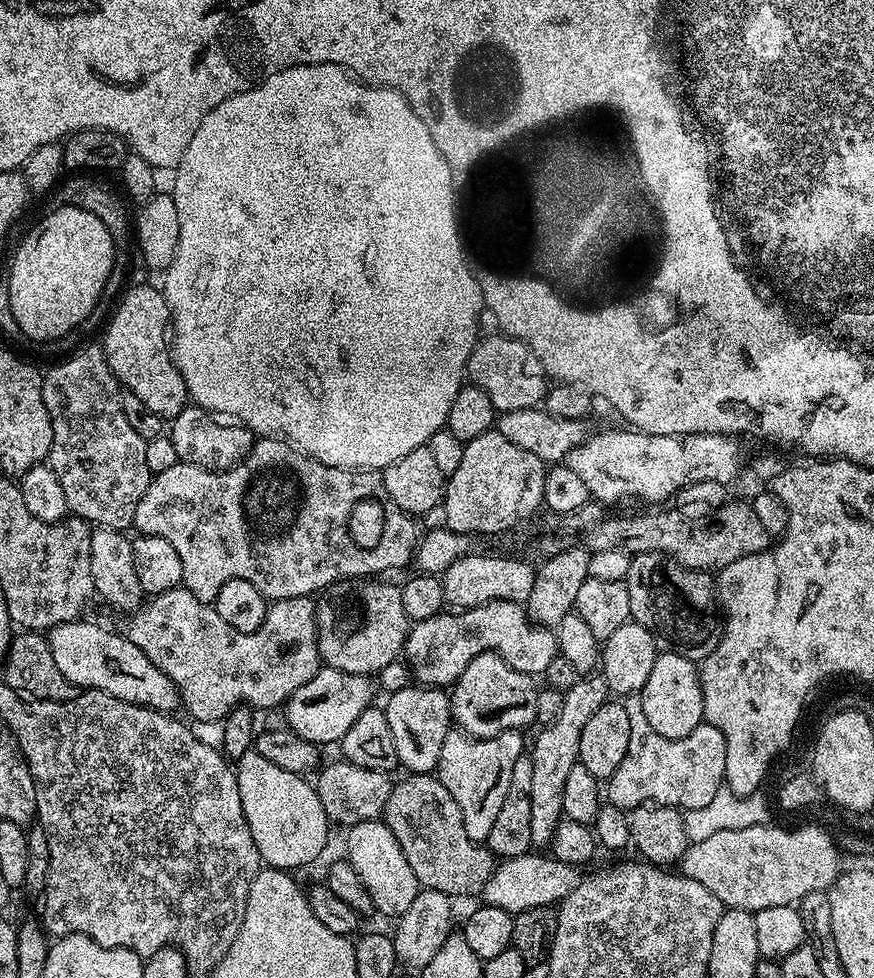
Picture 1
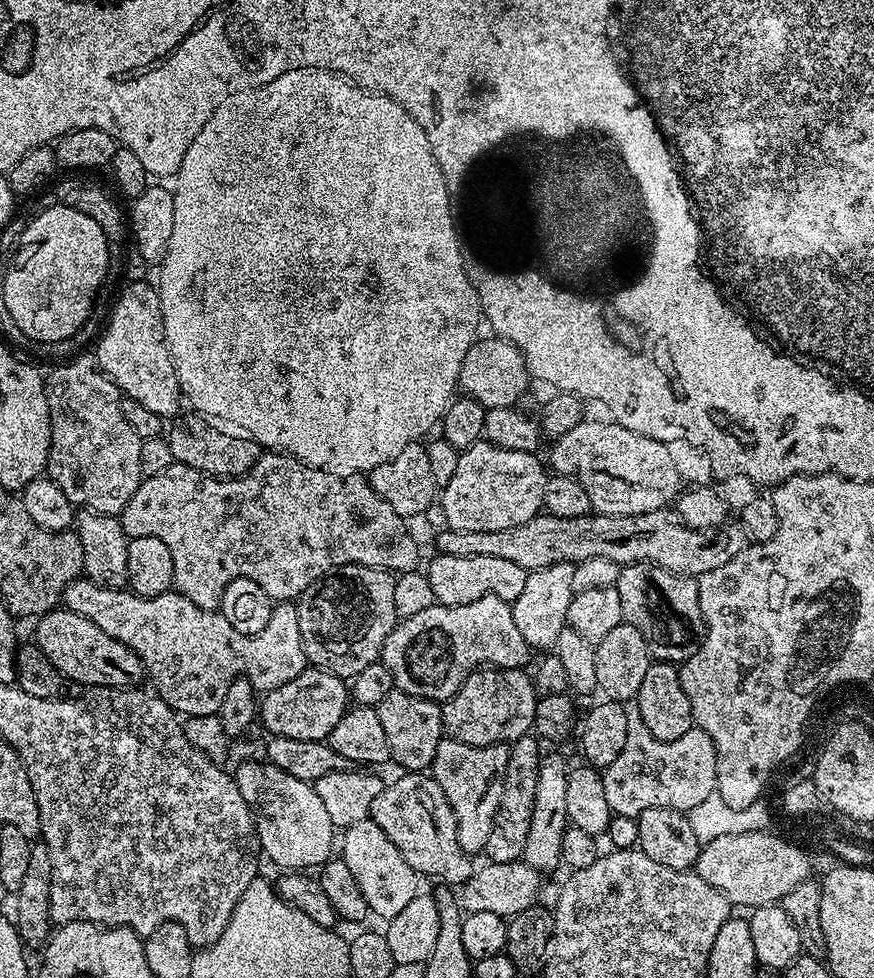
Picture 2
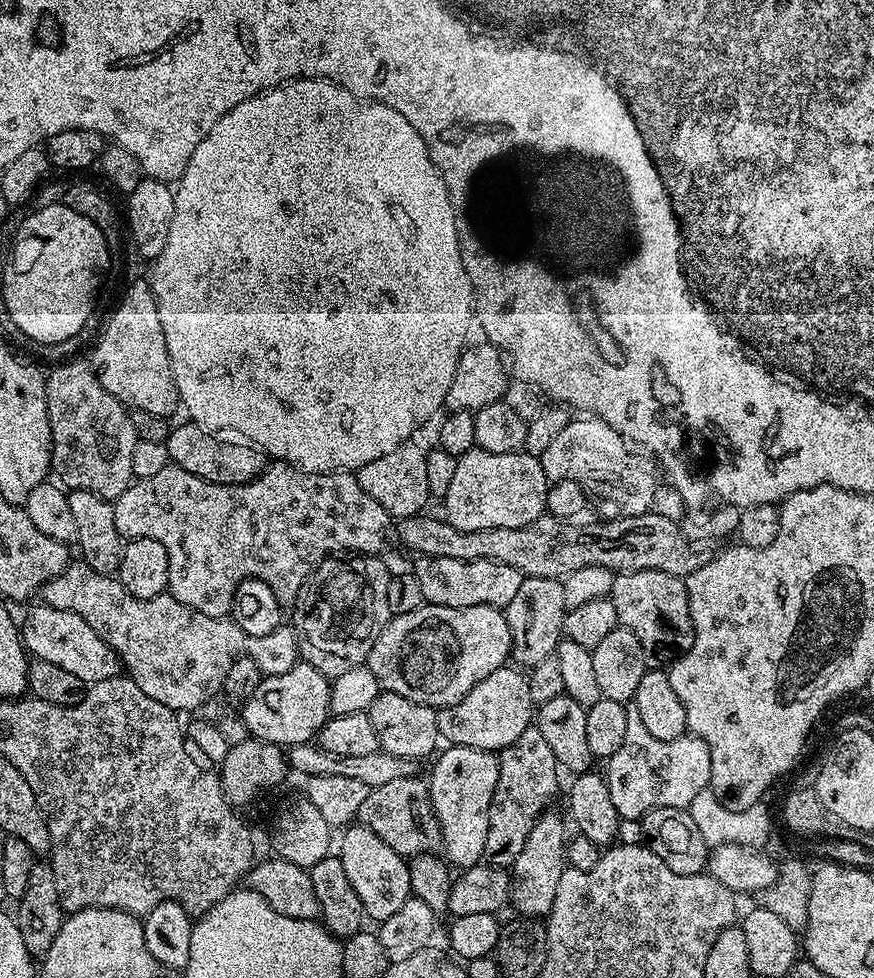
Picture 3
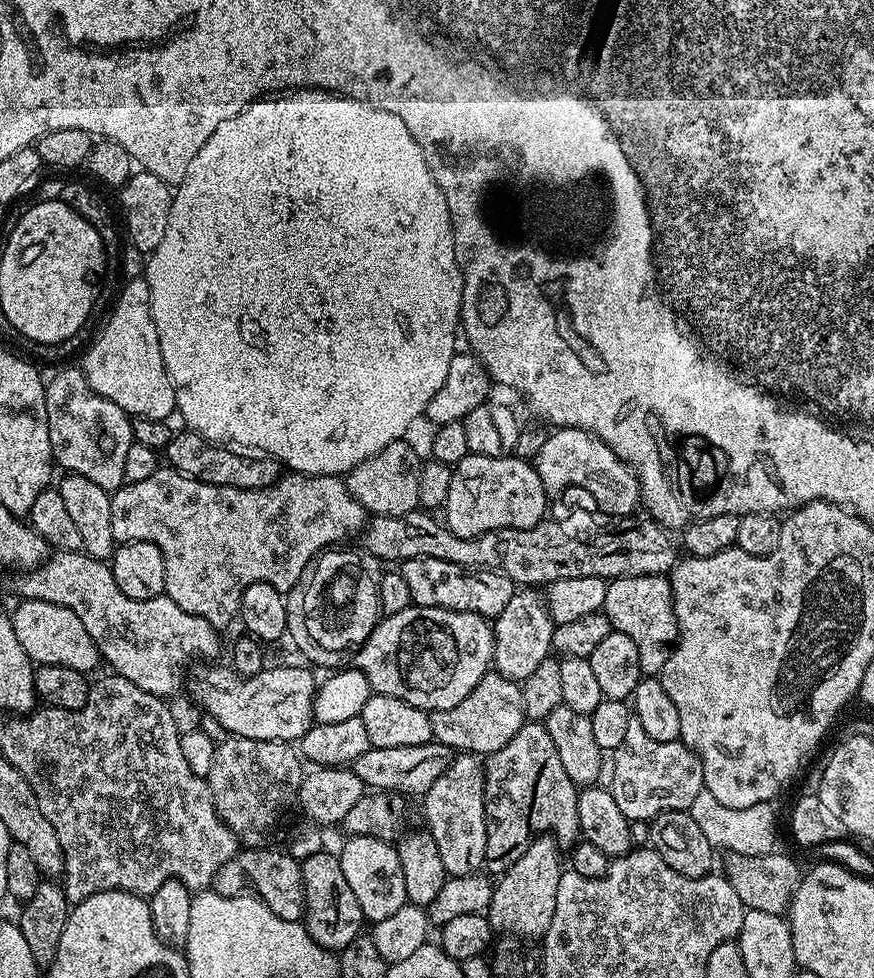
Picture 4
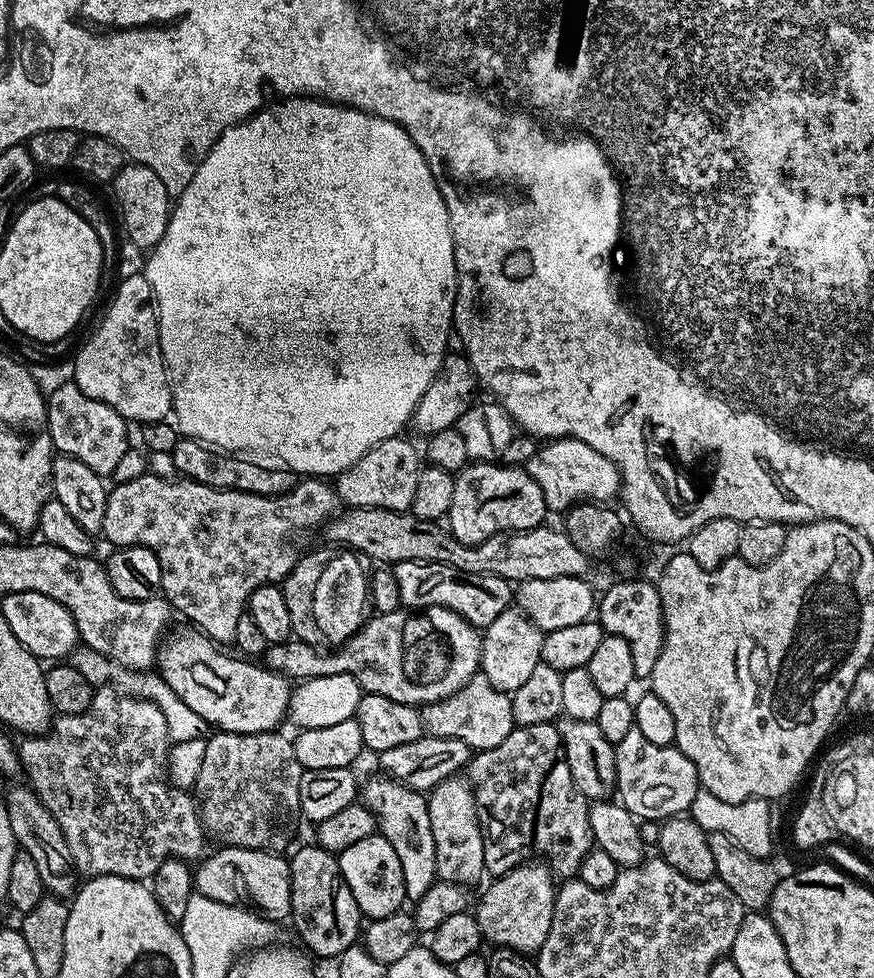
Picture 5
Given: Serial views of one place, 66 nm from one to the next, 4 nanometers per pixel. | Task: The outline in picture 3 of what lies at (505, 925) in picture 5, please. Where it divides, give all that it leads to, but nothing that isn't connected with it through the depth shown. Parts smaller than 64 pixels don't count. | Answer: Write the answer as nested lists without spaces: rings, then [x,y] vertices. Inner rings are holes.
[[[545,810],[534,822],[530,834],[526,834],[526,846],[522,846],[522,854],[518,854],[514,865],[516,876],[514,872],[510,904],[524,918],[547,917],[548,911],[554,906],[558,882],[562,882],[562,874],[568,867],[568,859],[564,855],[570,836],[569,833],[564,833],[565,817],[552,811]]]

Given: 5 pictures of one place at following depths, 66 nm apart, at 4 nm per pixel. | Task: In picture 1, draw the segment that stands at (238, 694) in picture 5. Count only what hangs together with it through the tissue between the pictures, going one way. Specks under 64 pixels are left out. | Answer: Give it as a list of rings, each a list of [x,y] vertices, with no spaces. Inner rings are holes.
[[[321,666],[294,694],[288,697],[283,705],[282,713],[288,721],[287,727],[296,732],[302,738],[306,738],[311,744],[325,746],[324,744],[335,745],[354,726],[358,719],[358,714],[362,710],[373,707],[372,684],[368,676],[359,676],[358,674],[343,673],[342,670],[336,670]]]

